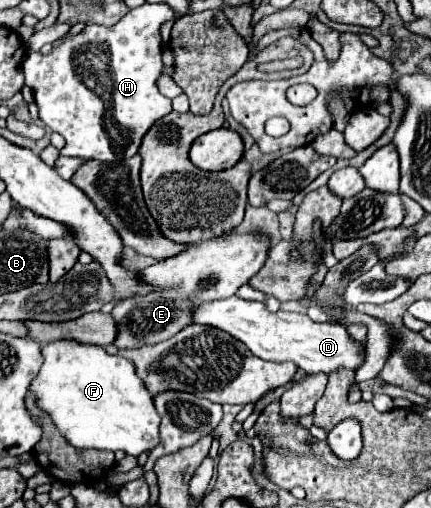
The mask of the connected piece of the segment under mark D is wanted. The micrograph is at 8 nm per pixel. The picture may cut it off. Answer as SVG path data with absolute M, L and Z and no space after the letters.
M229 297L221 301L213 301L209 305L201 305L197 313L193 313L193 323L213 325L217 329L227 331L229 335L243 341L253 355L265 361L285 363L291 361L307 373L333 373L337 369L359 369L365 363L365 345L355 341L345 325L341 323L315 323L307 315L277 311L269 313L263 303L243 301L239 297Z

